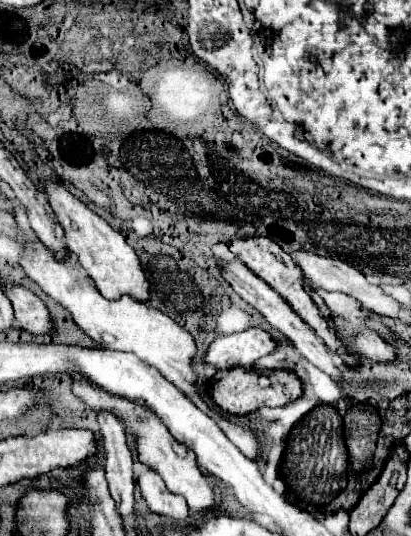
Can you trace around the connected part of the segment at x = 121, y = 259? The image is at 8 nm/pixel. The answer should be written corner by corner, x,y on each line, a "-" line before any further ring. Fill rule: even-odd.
45,179
45,193
49,197
49,203
57,215
57,221
61,223
67,239
69,251
77,257
79,265
87,271
87,275
93,279
95,287
99,293
109,299
117,301
123,295
133,297
139,303
149,303
151,301
151,283
147,279
145,269
141,267
141,261
135,253
135,249
125,241
125,237
115,231
107,221
103,221
95,211
91,211
83,201
73,197
63,185

